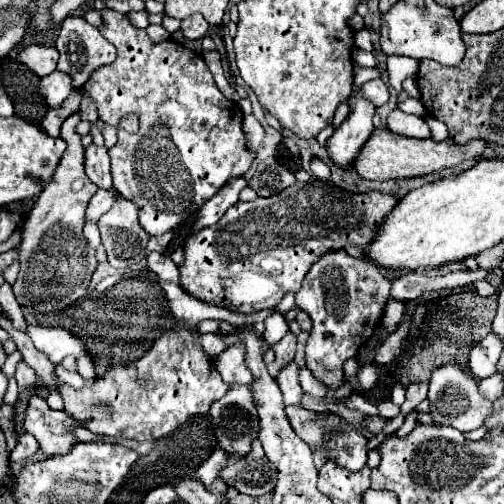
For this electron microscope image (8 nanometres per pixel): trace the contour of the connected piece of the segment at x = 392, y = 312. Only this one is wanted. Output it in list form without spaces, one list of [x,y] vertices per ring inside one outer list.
[[[388,298],[386,308],[384,308],[384,318],[382,318],[382,324],[384,324],[384,328],[386,328],[390,334],[392,334],[392,332],[396,332],[398,324],[402,322],[404,310],[406,310],[406,304],[404,304],[402,300]]]

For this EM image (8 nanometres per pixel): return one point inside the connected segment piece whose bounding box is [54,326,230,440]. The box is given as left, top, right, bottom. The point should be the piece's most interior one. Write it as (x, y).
(174, 380)

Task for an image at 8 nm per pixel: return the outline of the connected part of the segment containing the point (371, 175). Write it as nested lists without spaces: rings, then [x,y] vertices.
[[[374,128],[374,132],[370,134],[368,142],[362,146],[360,156],[354,158],[352,168],[368,180],[398,180],[398,178],[414,178],[414,176],[422,176],[426,172],[436,172],[436,170],[444,170],[444,168],[454,168],[458,164],[462,164],[464,160],[472,160],[478,158],[484,150],[484,140],[472,140],[466,142],[464,146],[458,146],[456,142],[450,140],[442,140],[442,142],[434,142],[434,140],[416,140],[416,138],[408,138],[408,136],[400,136],[400,134],[392,134],[390,130],[380,130]]]

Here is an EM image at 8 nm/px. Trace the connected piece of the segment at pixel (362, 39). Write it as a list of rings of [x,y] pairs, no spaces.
[[[362,29],[355,34],[355,45],[358,49],[362,49],[367,52],[373,50],[373,44],[371,41],[370,32],[367,29]]]

